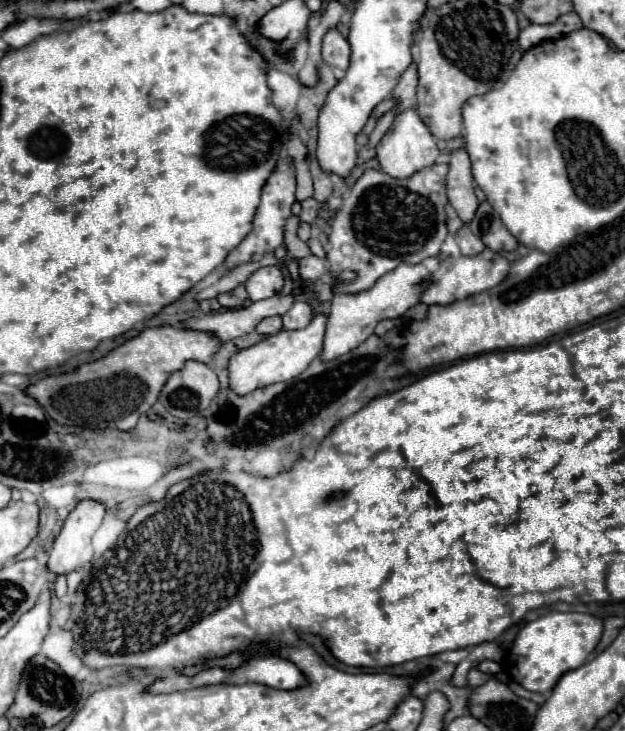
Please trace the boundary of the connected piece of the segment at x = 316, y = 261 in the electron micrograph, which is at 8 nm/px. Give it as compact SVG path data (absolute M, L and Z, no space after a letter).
M310 254L310 256L306 256L306 258L300 258L298 264L300 264L300 278L302 278L304 282L316 280L316 278L320 278L320 276L326 274L326 264L324 264L324 260L320 260L320 258L314 256L314 254Z

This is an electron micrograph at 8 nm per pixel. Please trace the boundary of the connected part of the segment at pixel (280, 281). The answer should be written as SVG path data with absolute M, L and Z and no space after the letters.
M278 266L260 268L246 280L246 290L250 300L272 298L276 292L282 290L282 286L284 286L284 276Z

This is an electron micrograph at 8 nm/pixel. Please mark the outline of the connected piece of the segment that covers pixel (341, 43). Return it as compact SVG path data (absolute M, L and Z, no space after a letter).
M330 28L322 38L322 60L340 70L350 64L350 44L336 28Z

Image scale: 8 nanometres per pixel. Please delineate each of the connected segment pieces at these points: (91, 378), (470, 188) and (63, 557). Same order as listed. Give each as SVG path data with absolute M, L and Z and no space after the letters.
M182 326L148 328L100 360L82 364L74 372L40 378L26 388L26 394L42 404L46 414L58 424L132 430L138 418L158 400L158 394L172 372L180 370L188 360L210 362L218 348L220 342L208 332L194 332Z
M454 150L448 156L448 200L458 212L464 224L470 224L474 212L478 210L478 198L474 194L474 178L470 168L470 158L466 150Z
M82 500L64 522L60 536L46 560L46 568L54 576L66 576L92 562L92 536L100 528L104 506L94 500Z

